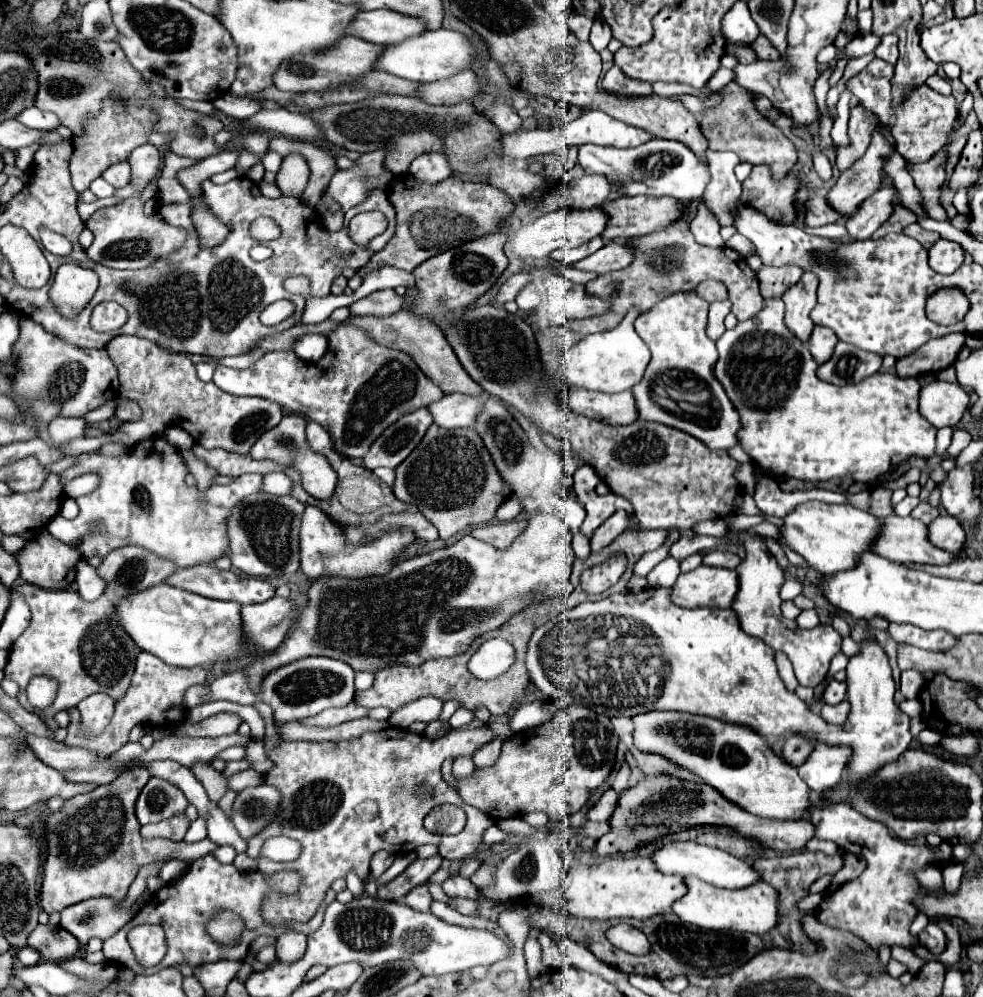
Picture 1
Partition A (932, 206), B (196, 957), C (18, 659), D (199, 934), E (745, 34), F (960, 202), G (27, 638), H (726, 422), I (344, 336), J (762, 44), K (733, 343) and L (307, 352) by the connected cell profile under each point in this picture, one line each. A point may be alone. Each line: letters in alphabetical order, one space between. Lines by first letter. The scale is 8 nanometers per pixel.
A
B D
C G
E
F
H
I
J
K
L

